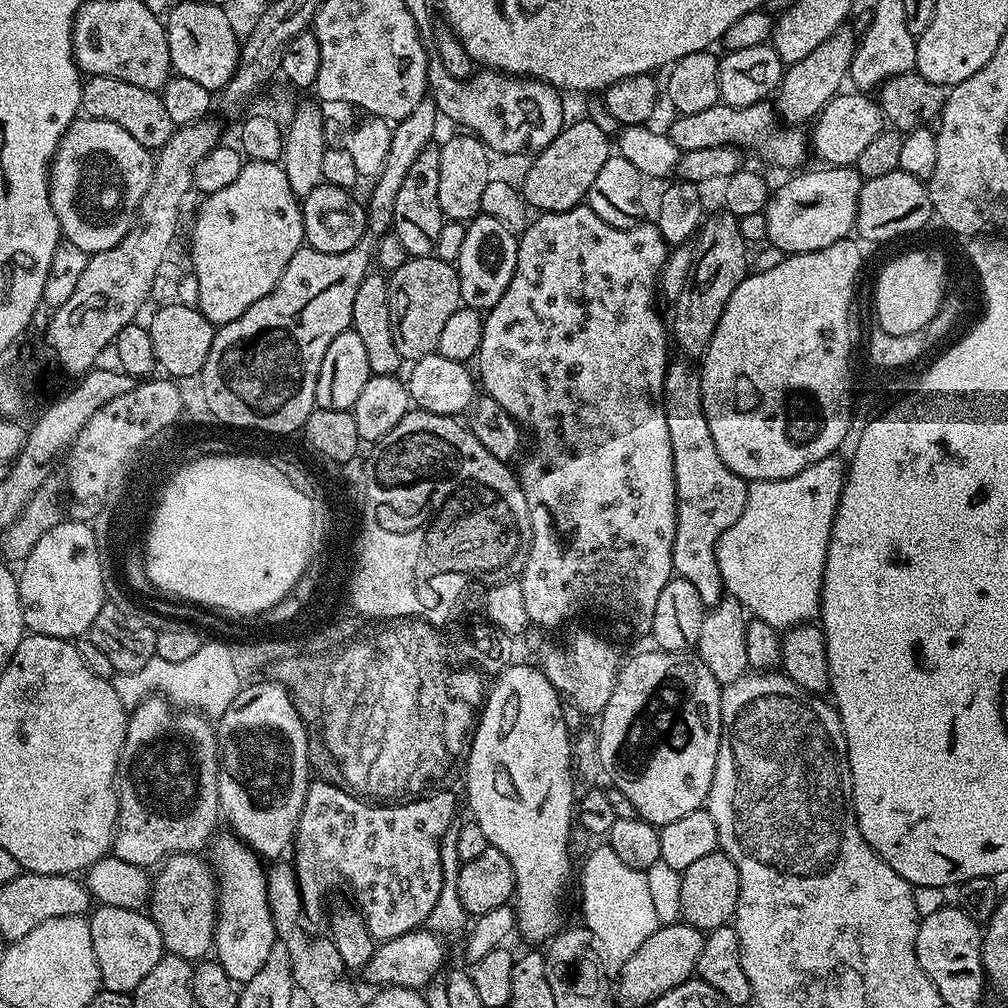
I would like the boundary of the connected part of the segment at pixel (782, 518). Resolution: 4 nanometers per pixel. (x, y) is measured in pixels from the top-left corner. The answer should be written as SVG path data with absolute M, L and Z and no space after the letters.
M839 455L822 458L814 466L806 466L798 474L781 480L758 480L748 489L746 510L722 534L716 547L718 570L722 574L725 593L742 605L755 619L787 630L803 625L820 610L820 591L826 566L826 550L832 537L832 523L842 498L846 464Z

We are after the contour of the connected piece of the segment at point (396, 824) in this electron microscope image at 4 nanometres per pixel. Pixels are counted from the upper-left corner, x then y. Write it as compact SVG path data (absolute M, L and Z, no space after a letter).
M321 778L309 783L294 837L294 867L300 883L304 915L309 921L318 919L324 908L324 875L332 871L344 876L356 899L355 907L363 916L369 932L381 941L415 932L429 919L442 900L443 876L439 844L446 828L454 823L452 815L456 812L456 800L448 792L440 792L437 796L426 799L415 798L404 803L381 806Z

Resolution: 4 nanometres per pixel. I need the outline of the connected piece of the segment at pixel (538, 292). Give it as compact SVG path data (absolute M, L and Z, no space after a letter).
M577 206L570 210L562 210L561 212L546 212L537 215L537 220L527 225L524 231L519 233L518 243L516 246L516 269L514 274L509 276L506 290L500 293L498 302L493 308L487 309L484 316L484 329L482 330L482 342L480 343L480 351L478 353L478 361L480 360L480 376L478 372L478 380L482 385L483 391L490 398L494 398L494 402L498 402L498 406L502 406L502 410L506 410L520 425L521 429L532 431L532 456L528 456L524 461L519 461L518 479L522 490L526 494L526 506L530 510L530 522L532 523L532 545L530 546L530 554L523 572L518 577L518 587L522 594L522 602L526 602L526 614L529 621L533 625L541 624L544 628L556 628L559 624L564 624L567 620L572 620L575 616L580 616L583 612L588 612L597 604L600 607L600 612L604 616L636 616L636 628L644 634L651 633L652 623L654 622L654 606L658 606L658 594L662 594L662 590L666 586L668 580L673 579L674 573L672 570L672 547L674 546L674 530L676 529L676 487L674 486L674 454L670 450L670 430L666 430L666 418L664 417L664 379L666 378L666 370L670 363L670 355L668 356L668 346L670 348L670 336L666 331L666 324L660 321L660 312L656 309L656 300L658 301L658 277L664 271L664 263L668 258L670 245L664 241L662 234L656 229L655 223L641 222L633 226L633 228L615 228L606 222L602 222L602 218L598 218L598 214L594 214L594 210L587 206Z

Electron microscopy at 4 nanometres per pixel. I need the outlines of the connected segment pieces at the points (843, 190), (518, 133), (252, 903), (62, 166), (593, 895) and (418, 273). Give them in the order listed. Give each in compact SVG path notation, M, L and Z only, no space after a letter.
M815 166L809 172L797 171L780 189L771 193L768 207L764 209L766 218L767 243L772 243L780 254L795 254L798 252L813 252L826 246L834 246L834 242L849 239L856 226L856 211L858 210L858 194L862 177L856 173L855 167L834 168L831 166Z
M431 51L428 55L427 80L429 97L433 98L439 113L442 113L445 119L447 116L450 121L464 127L461 129L479 137L489 150L499 153L539 150L549 145L563 128L561 93L552 84L542 80L534 80L531 77L512 77L495 70L477 71L468 80L454 79L445 72L436 51Z
M217 835L210 845L210 863L218 889L214 959L232 980L243 982L262 970L278 933L268 905L268 873L265 865L260 865L261 857L239 836L227 835Z
M93 116L73 120L56 147L56 153L52 155L48 173L48 193L60 223L61 237L89 254L118 246L118 242L122 242L122 238L126 238L128 231L136 224L140 203L150 188L153 169L153 153L144 148L142 142L130 138L122 126Z
M607 846L596 848L584 860L584 869L580 872L580 908L584 911L582 924L594 932L595 937L605 946L605 954L609 961L623 962L654 934L654 930L660 927L658 914L654 914L654 902L650 898L650 882L647 875L641 869L626 866L618 854Z
M439 255L413 256L405 259L405 264L400 264L393 270L392 276L387 277L388 293L390 294L390 330L394 334L394 346L398 346L401 361L415 362L424 356L431 356L436 352L438 338L446 321L454 310L462 306L460 298L460 274L455 263L447 264L439 260Z

